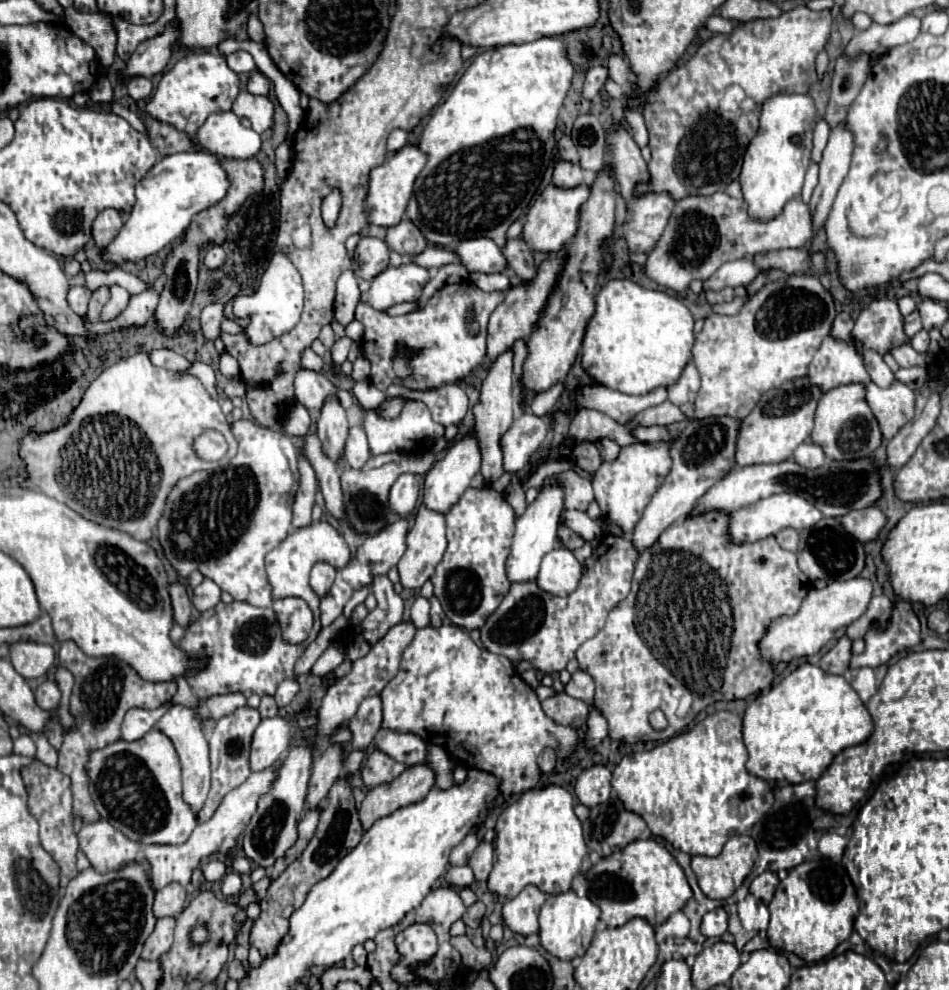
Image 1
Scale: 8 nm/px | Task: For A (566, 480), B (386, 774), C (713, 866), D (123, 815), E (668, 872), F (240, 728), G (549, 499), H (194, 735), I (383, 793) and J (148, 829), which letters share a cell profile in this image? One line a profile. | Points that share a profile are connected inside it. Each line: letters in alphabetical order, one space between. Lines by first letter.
A
B
C
D J
E
F
G
H
I

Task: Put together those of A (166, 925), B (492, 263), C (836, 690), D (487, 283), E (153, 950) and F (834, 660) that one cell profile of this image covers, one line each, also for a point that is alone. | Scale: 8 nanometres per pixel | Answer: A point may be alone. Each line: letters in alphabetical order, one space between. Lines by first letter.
A E
B
C
D
F

